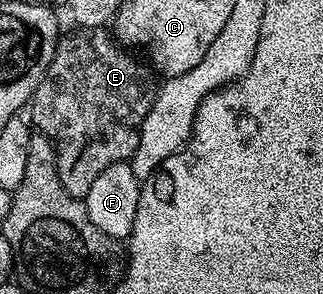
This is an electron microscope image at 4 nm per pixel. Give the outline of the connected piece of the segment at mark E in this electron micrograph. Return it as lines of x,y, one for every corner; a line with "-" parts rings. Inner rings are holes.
106,28
73,31
59,39
52,62
34,91
32,109
36,128
38,123
37,131
54,143
54,150
58,154
58,173
64,190
72,198
85,201
88,190
92,190
92,182
96,182
103,170
108,170
108,166
113,164
129,161
133,156
138,145
142,119
150,109
152,72
141,59
138,61
133,56
133,51
120,46

